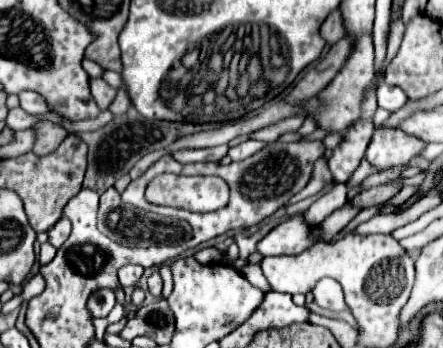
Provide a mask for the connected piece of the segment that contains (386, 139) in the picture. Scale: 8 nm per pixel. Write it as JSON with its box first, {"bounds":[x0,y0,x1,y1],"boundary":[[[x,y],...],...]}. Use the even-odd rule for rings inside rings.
{"bounds":[366,128,426,170],"boundary":[[[380,128],[372,136],[372,142],[366,150],[366,160],[378,170],[386,170],[392,166],[408,164],[412,158],[420,156],[424,148],[426,142],[416,136],[404,134],[402,130]]]}

